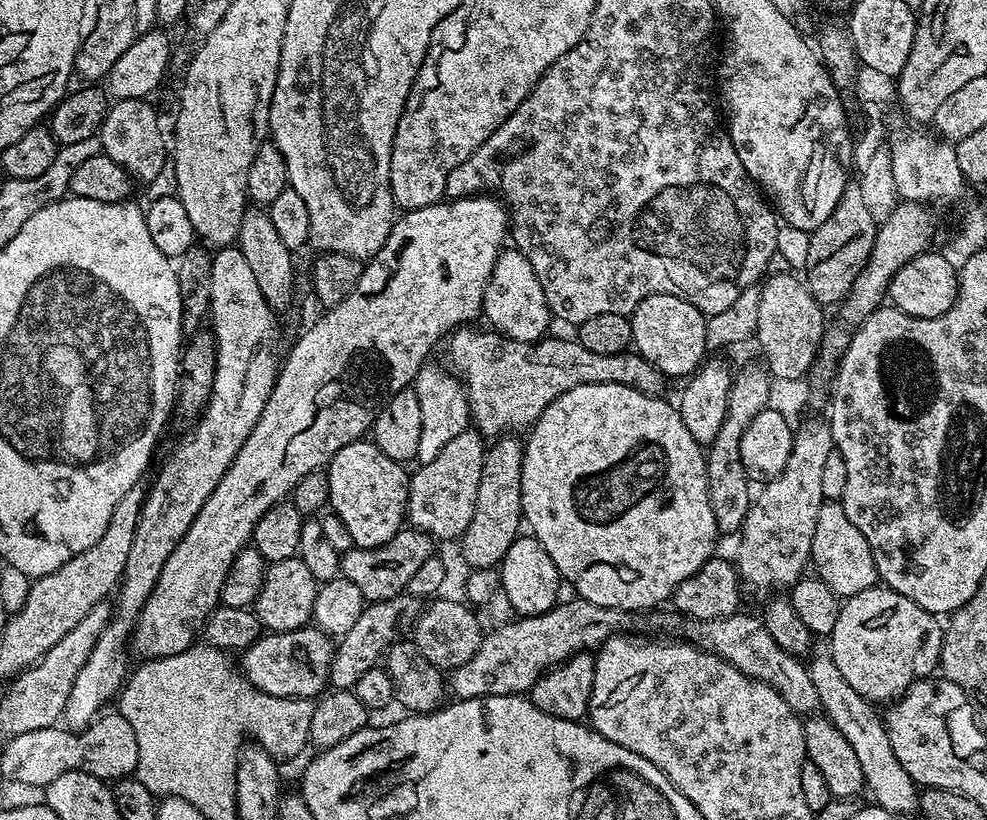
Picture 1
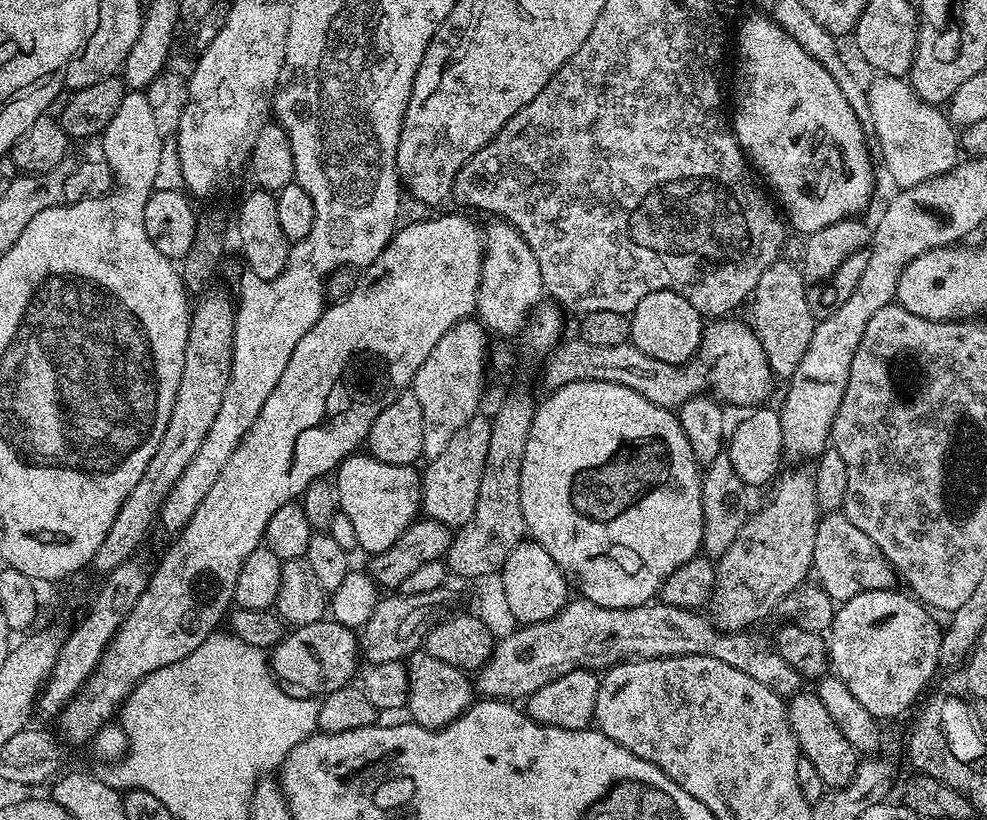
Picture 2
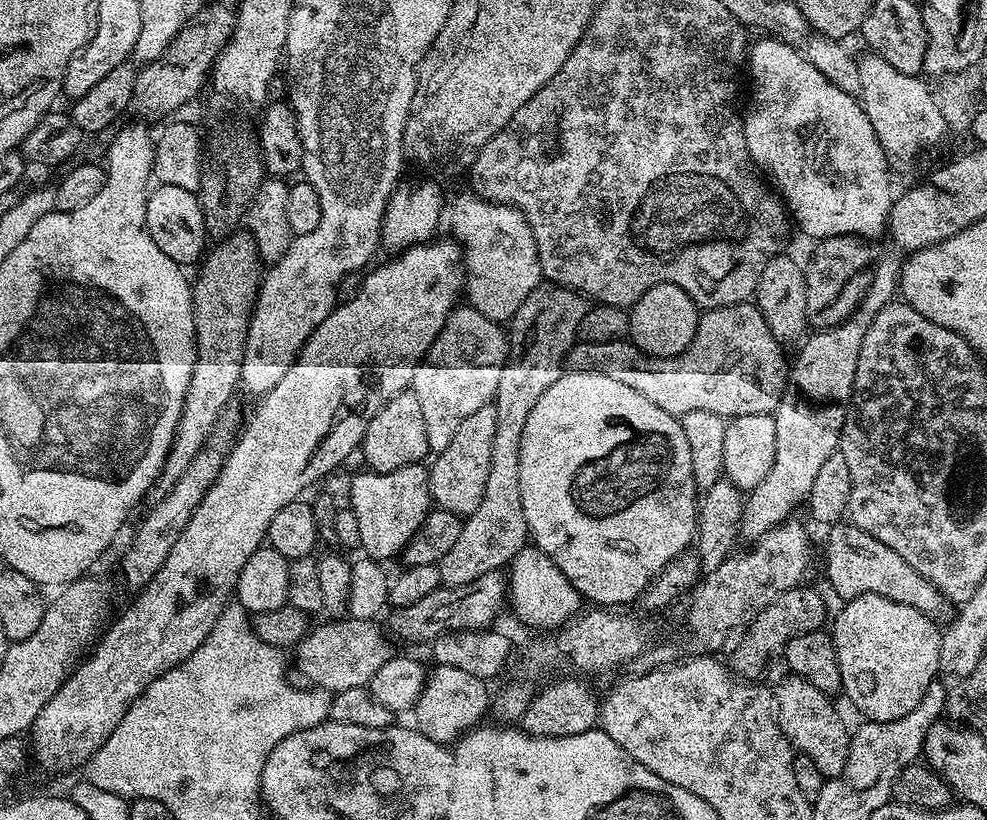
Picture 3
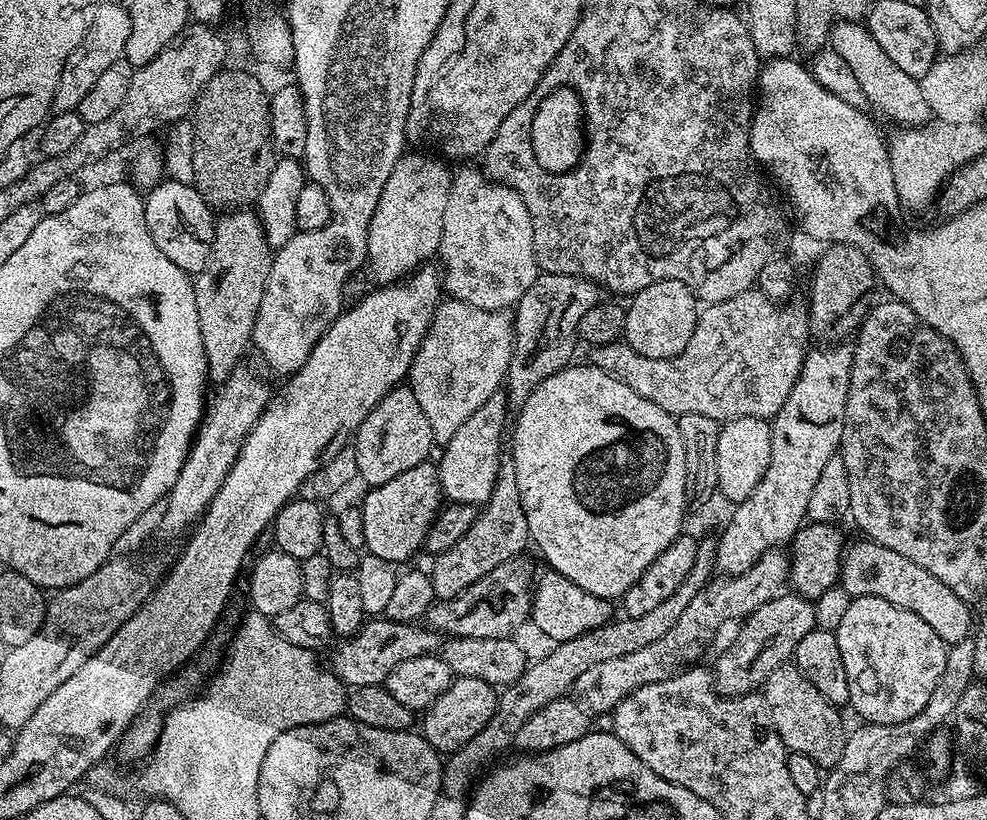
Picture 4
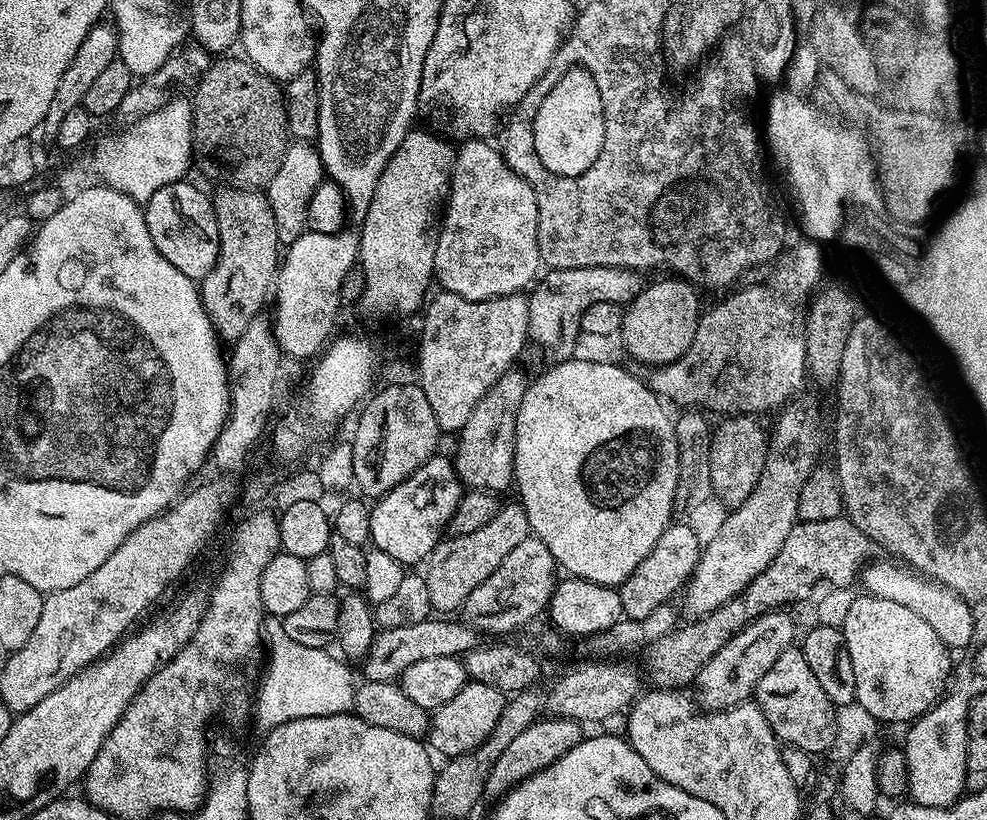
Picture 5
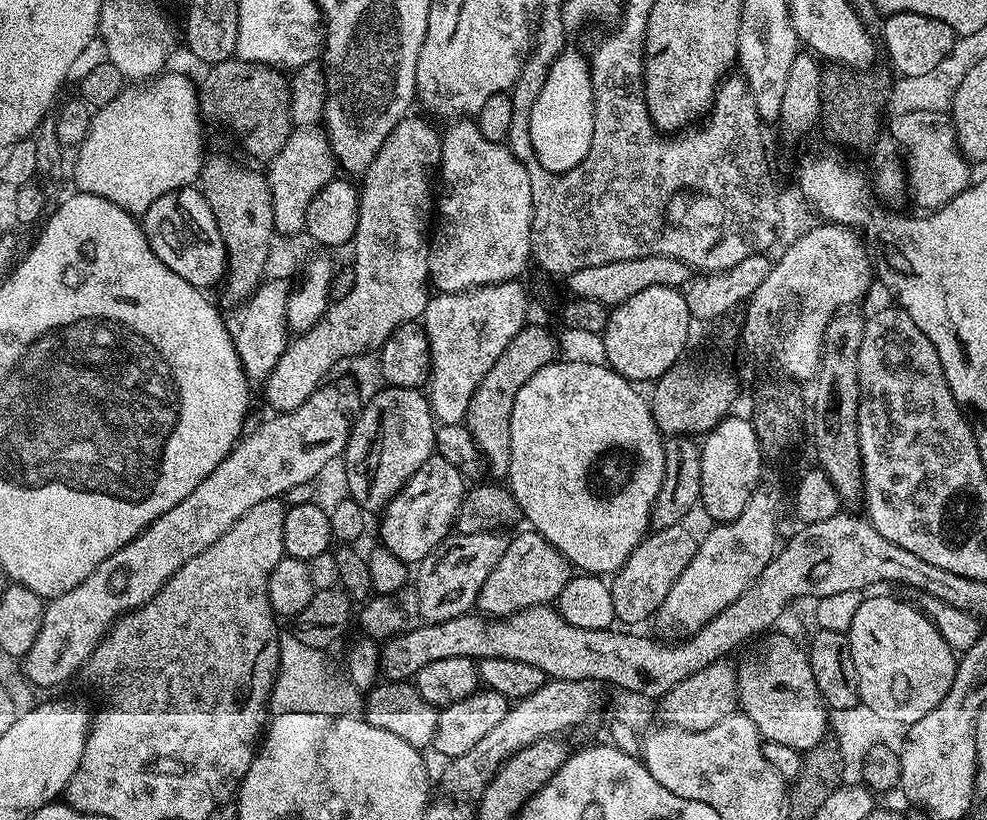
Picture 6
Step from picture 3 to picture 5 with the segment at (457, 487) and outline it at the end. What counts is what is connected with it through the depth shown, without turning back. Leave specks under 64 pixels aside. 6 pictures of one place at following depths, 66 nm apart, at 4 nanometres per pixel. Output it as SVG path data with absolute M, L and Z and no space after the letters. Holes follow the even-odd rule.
M517 370L504 372L474 406L466 426L456 436L454 467L465 489L501 494L513 487L514 450L516 449L516 411L524 397L526 379Z

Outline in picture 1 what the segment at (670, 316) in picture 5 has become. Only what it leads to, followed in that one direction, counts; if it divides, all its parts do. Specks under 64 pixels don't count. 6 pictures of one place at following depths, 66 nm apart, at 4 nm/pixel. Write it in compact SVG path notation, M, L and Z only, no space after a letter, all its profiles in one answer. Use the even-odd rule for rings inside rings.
M654 294L632 311L632 342L635 351L648 364L653 364L666 378L688 378L699 369L709 351L706 342L706 317L690 302L674 294Z

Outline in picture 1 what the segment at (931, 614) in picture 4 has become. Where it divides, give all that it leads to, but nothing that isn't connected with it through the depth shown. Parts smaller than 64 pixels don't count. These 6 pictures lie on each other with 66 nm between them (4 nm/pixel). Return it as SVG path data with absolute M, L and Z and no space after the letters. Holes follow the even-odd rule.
M825 502L822 510L818 510L818 526L814 526L814 542L812 543L811 567L816 567L815 575L834 594L847 598L854 594L862 594L862 590L877 587L878 577L874 558L866 538L862 538L862 530L846 518L843 503Z

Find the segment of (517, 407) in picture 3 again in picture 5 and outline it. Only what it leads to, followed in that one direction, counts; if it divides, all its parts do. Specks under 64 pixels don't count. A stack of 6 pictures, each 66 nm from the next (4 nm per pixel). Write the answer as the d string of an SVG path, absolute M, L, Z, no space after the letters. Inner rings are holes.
M586 266L585 268L554 268L544 273L535 281L534 287L527 293L528 335L538 347L544 348L544 356L549 365L560 364L563 360L573 359L576 348L576 336L580 332L580 318L590 306L598 302L610 302L627 306L646 286L641 273L634 268L610 268L608 266ZM512 502L512 504L501 503L494 518L490 518L490 522L486 522L478 530L473 530L470 534L441 539L433 552L428 555L426 561L428 569L423 569L422 572L426 591L430 594L433 613L452 614L455 608L456 611L461 609L466 598L474 590L474 586L490 578L490 574L498 570L502 558L506 558L506 554L510 554L510 550L514 550L518 542L529 539L529 536L526 510L519 502Z

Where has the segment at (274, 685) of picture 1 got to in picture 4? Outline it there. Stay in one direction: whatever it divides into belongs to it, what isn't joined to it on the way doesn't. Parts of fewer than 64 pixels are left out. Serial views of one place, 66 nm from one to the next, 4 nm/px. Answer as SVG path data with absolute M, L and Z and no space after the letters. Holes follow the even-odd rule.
M383 618L365 619L353 636L341 639L332 652L330 667L340 681L349 689L362 686L383 685L384 680L401 662L435 653L441 647L442 636L419 623L403 624Z

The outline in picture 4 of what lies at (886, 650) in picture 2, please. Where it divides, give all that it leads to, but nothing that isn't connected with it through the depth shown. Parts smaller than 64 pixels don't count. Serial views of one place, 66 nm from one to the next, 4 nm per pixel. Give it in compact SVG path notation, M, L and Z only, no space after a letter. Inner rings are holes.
M857 596L846 606L846 614L834 631L850 686L848 704L861 721L893 724L922 714L942 670L946 670L949 645L918 614L886 602L886 598Z

